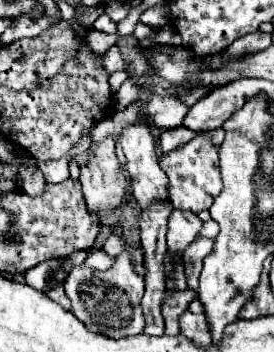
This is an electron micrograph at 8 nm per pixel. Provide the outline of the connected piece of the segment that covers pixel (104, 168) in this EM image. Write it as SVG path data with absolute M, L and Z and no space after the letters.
M105 137L95 147L93 155L95 159L91 159L87 167L81 167L79 181L83 185L87 207L91 207L89 211L97 213L101 223L111 227L119 221L115 207L127 193L127 181L115 157L115 139Z

